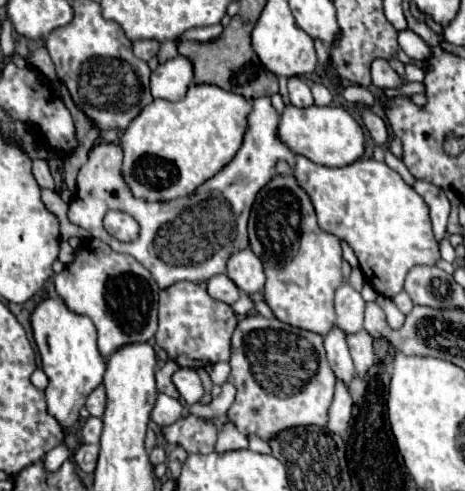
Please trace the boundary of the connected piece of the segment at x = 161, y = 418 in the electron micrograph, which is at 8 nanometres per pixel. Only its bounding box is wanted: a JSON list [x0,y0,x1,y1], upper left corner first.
[151,394,181,426]

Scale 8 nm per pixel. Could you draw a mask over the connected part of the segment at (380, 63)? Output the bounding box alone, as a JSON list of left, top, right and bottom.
[371,60,403,90]

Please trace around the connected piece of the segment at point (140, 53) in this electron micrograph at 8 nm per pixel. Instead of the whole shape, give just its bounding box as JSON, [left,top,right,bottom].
[133,40,161,62]

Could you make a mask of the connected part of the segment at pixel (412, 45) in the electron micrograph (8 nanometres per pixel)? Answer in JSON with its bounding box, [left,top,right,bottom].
[399,30,431,60]

